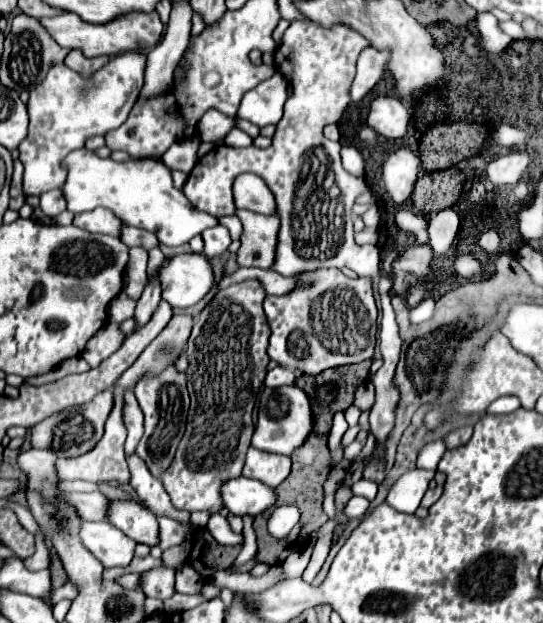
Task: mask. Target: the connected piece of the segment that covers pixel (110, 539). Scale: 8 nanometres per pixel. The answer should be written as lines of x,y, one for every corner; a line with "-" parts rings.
83,523
81,529
83,545
103,563
105,569
129,567
135,551
135,541
127,539
123,531
109,523

